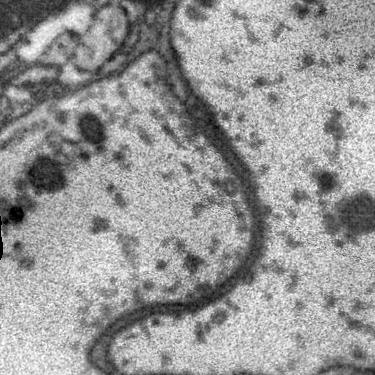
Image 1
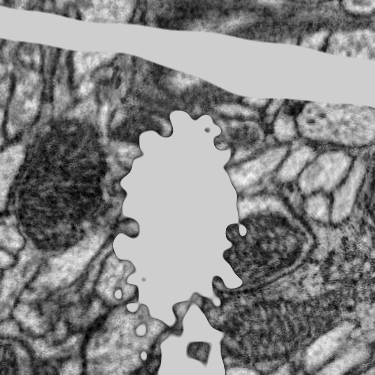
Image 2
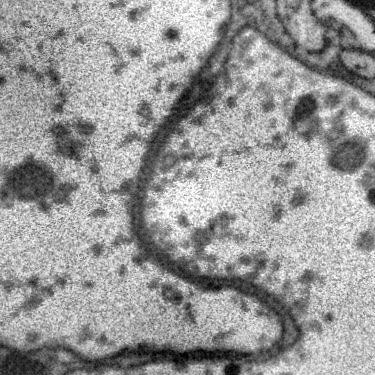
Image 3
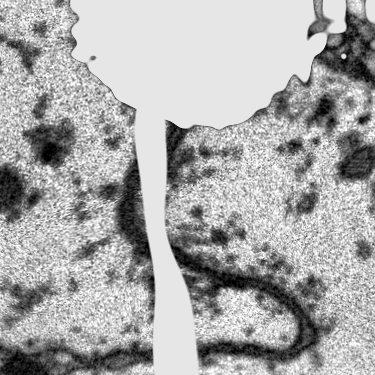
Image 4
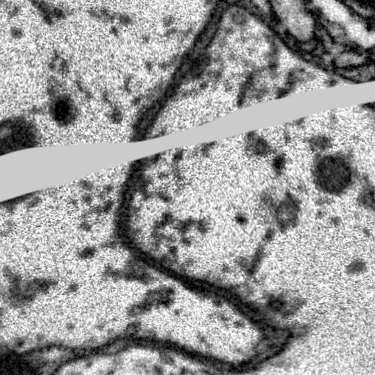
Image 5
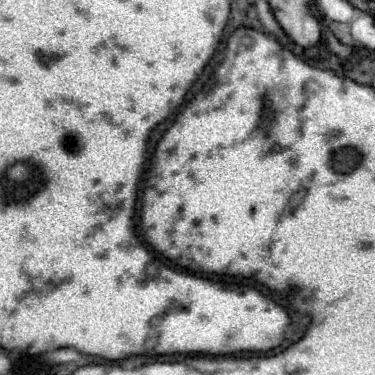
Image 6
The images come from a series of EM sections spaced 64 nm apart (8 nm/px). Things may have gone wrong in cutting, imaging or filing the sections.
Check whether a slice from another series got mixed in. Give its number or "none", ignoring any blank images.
2

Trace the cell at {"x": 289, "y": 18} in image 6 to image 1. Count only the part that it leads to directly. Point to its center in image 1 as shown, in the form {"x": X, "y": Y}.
{"x": 110, "y": 27}

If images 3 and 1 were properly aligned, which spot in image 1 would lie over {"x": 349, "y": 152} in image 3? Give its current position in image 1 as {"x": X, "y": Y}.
{"x": 45, "y": 173}

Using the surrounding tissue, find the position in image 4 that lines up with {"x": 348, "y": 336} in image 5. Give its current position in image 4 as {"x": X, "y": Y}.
{"x": 369, "y": 331}

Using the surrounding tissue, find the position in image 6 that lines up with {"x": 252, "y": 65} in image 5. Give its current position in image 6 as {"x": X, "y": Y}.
{"x": 264, "y": 86}

